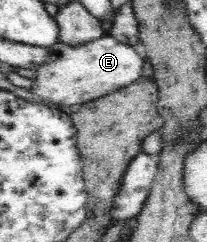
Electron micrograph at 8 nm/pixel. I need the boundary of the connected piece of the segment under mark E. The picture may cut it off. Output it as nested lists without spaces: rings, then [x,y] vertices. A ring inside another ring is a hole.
[[[104,34],[90,42],[76,46],[64,44],[59,40],[47,48],[47,59],[36,70],[36,79],[31,88],[38,100],[44,100],[48,106],[70,106],[94,101],[96,98],[114,93],[123,86],[131,85],[141,77],[146,57],[142,58],[128,43],[120,42],[112,35]]]

